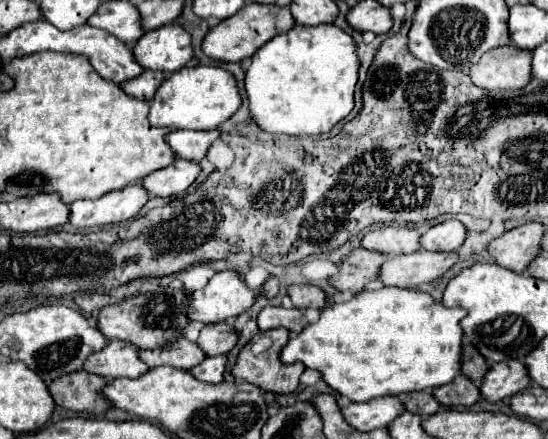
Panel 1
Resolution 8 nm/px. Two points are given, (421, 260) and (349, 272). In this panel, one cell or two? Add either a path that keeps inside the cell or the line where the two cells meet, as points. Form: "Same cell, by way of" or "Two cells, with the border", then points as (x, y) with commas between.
Two cells, with the border (379, 279), (380, 269), (382, 268), (382, 265), (388, 260), (388, 256)

